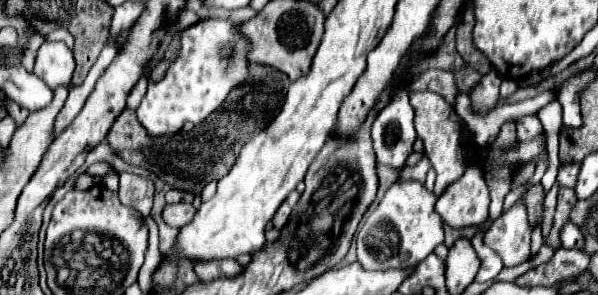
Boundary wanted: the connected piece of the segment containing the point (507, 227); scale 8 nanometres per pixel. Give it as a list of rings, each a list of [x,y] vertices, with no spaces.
[[[515,204],[503,212],[485,232],[483,242],[499,254],[505,268],[523,264],[529,258],[531,230],[527,226],[527,212],[523,204]]]

